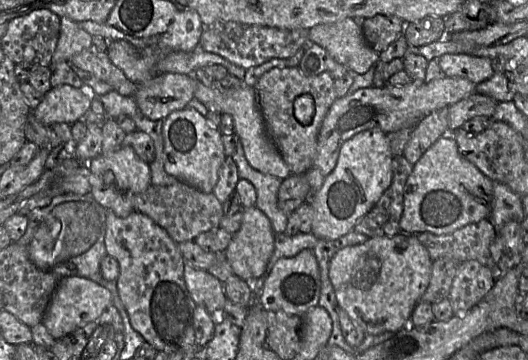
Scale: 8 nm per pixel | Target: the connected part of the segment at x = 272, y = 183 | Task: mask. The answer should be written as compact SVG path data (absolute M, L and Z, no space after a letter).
M240 139L237 140L236 152L232 156L240 179L248 180L256 190L256 207L270 220L275 234L285 233L288 215L278 207L278 191L282 179L273 175L263 174L250 166Z

